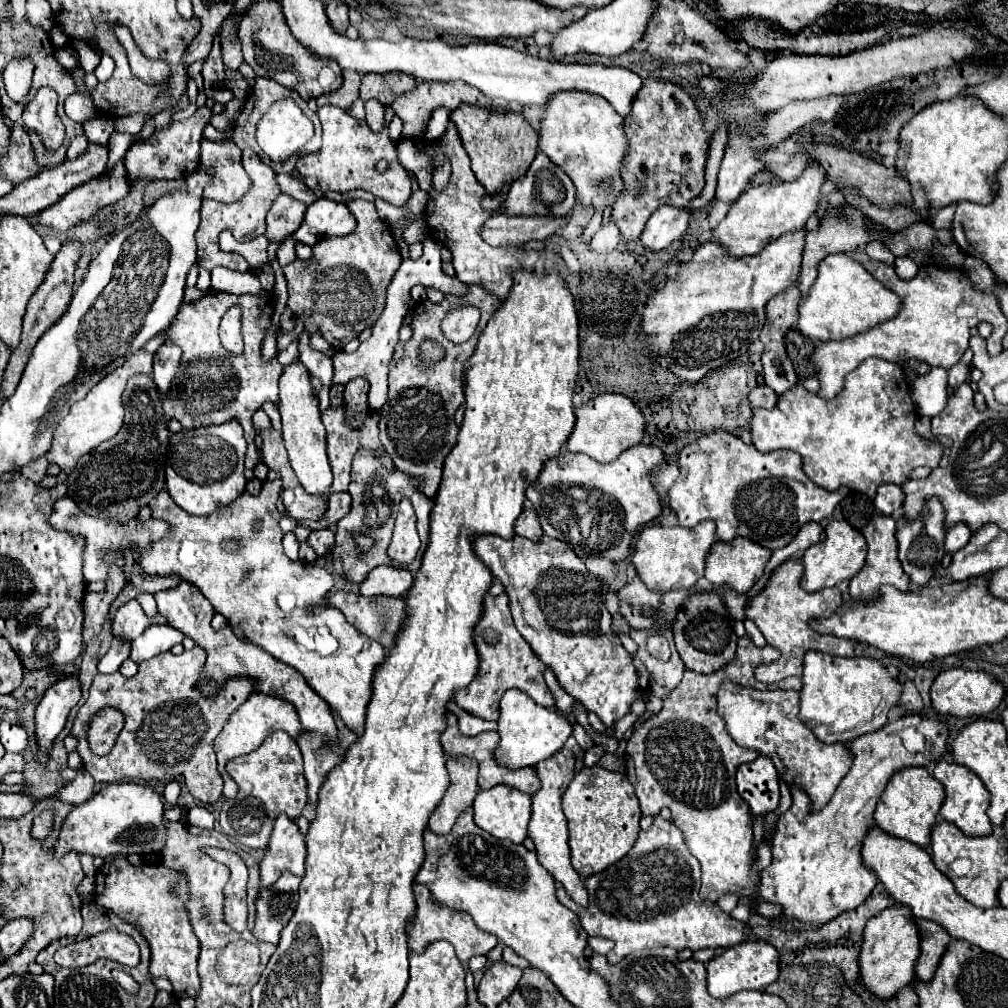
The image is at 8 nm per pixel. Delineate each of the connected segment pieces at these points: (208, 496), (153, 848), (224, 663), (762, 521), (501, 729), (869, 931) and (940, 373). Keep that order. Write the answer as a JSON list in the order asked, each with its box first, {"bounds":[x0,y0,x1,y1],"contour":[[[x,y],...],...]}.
[{"bounds":[166,422,246,516],"contour":[[[226,422],[210,428],[180,430],[170,436],[166,462],[166,488],[172,500],[186,512],[196,516],[212,514],[214,510],[236,500],[244,488],[244,454],[246,440],[238,422]]]},{"bounds":[54,782,166,858],"contour":[[[116,782],[108,784],[100,792],[96,792],[88,802],[76,806],[62,822],[60,834],[54,840],[54,858],[62,858],[66,852],[76,850],[76,854],[90,854],[90,856],[130,856],[130,854],[152,854],[164,846],[166,830],[164,830],[164,802],[162,798],[148,786],[136,782]]]},{"bounds":[154,580,344,808],"contour":[[[182,580],[174,588],[156,592],[154,598],[158,604],[158,612],[168,620],[170,626],[178,628],[182,634],[196,640],[198,646],[206,648],[208,660],[206,660],[206,674],[204,674],[204,680],[200,684],[202,692],[214,696],[224,686],[222,682],[226,682],[226,678],[250,674],[258,682],[258,692],[278,696],[296,708],[300,722],[302,722],[302,728],[304,728],[304,732],[296,738],[296,742],[298,742],[302,756],[304,756],[304,776],[308,782],[308,800],[310,800],[310,806],[316,808],[318,792],[320,792],[322,784],[326,782],[328,772],[344,760],[334,750],[338,746],[338,730],[336,730],[336,722],[332,718],[330,706],[314,690],[310,690],[306,680],[292,666],[286,666],[284,662],[276,660],[274,656],[264,652],[260,646],[256,646],[252,642],[244,642],[228,626],[224,626],[222,630],[212,630],[210,620],[214,616],[214,608],[194,584]]]},{"bounds":[668,432,844,550],"contour":[[[714,432],[704,434],[696,442],[688,444],[680,452],[680,478],[668,492],[670,508],[676,512],[680,526],[692,528],[700,520],[714,520],[716,522],[716,536],[722,542],[730,542],[736,536],[746,536],[768,550],[776,550],[786,546],[804,522],[820,522],[832,516],[834,506],[844,498],[844,490],[828,492],[810,482],[802,470],[800,454],[792,450],[772,450],[772,452],[758,452],[752,444],[744,444],[740,438],[728,432]]]},{"bounds":[494,688,572,770],"contour":[[[512,688],[506,690],[500,700],[498,734],[500,734],[500,742],[494,750],[494,758],[498,766],[518,770],[526,766],[536,766],[544,758],[550,758],[554,752],[558,752],[572,734],[572,724],[566,718],[558,716],[554,710],[538,706],[524,692]]]},{"bounds":[858,906,920,1000],"contour":[[[892,906],[866,922],[862,950],[858,956],[860,984],[880,1000],[894,998],[896,992],[914,982],[914,964],[920,950],[918,928],[910,922],[912,912],[906,906]]]},{"bounds":[912,366,948,416],"contour":[[[932,366],[928,374],[918,376],[912,384],[912,400],[920,416],[936,416],[944,410],[948,400],[948,372],[942,366]]]}]

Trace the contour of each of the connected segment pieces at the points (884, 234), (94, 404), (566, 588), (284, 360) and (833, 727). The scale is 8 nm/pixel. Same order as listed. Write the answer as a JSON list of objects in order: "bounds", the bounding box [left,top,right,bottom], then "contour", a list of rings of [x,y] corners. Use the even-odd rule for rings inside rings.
[{"bounds":[800,206,894,296],"contour":[[[844,206],[844,208],[828,208],[826,216],[820,220],[818,230],[806,232],[806,244],[804,244],[804,254],[802,254],[802,270],[800,270],[800,290],[802,296],[806,296],[808,288],[816,280],[816,266],[818,262],[828,256],[828,254],[850,254],[856,252],[858,246],[864,246],[872,240],[888,240],[894,234],[888,228],[882,228],[882,224],[874,224],[862,210],[854,206]]]},{"bounds":[20,350,152,482],"contour":[[[138,350],[122,366],[118,366],[118,370],[112,370],[106,378],[102,378],[102,382],[98,382],[86,394],[86,398],[82,398],[80,402],[76,402],[70,408],[70,412],[66,414],[66,418],[60,420],[60,424],[58,424],[58,428],[54,432],[50,450],[42,458],[38,458],[38,460],[30,462],[28,466],[24,466],[20,470],[20,474],[24,478],[32,480],[32,482],[40,482],[44,478],[44,474],[46,474],[46,466],[48,464],[56,464],[56,466],[60,466],[62,472],[70,474],[74,470],[76,462],[84,454],[88,454],[92,448],[100,446],[102,442],[110,440],[112,436],[116,436],[118,430],[120,430],[120,426],[122,426],[122,420],[124,420],[124,408],[122,408],[120,396],[124,392],[124,386],[126,386],[128,378],[134,376],[134,374],[138,374],[138,372],[146,372],[146,374],[152,372],[152,354],[146,354],[144,350]]]},{"bounds":[472,536,640,726],"contour":[[[474,536],[472,540],[474,554],[488,566],[488,570],[502,582],[510,598],[510,610],[518,632],[526,638],[538,658],[550,666],[560,682],[560,686],[576,700],[584,704],[588,712],[596,712],[598,718],[612,726],[614,720],[630,712],[630,704],[640,696],[636,684],[636,670],[632,666],[630,654],[624,650],[622,642],[614,636],[610,628],[610,612],[606,610],[608,584],[602,578],[596,578],[584,566],[582,558],[576,556],[570,546],[558,542],[556,538],[544,536],[538,542],[532,542],[524,536],[512,536],[504,540],[500,536]]]},{"bounds":[278,342,298,364],"contour":[[[292,342],[286,350],[280,350],[278,352],[278,362],[280,364],[290,364],[290,362],[294,362],[294,360],[298,360],[298,342]]]},{"bounds":[800,650,900,744],"contour":[[[810,650],[804,656],[800,718],[810,730],[814,730],[820,742],[846,744],[862,734],[880,730],[886,724],[888,710],[898,704],[900,690],[900,684],[874,658],[842,658]]]}]

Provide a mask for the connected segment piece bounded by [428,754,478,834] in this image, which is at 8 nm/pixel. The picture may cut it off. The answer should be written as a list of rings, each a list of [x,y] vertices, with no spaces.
[[[446,754],[446,768],[450,774],[450,786],[428,820],[428,828],[436,834],[448,834],[458,814],[464,810],[472,810],[472,802],[478,792],[476,760],[470,760],[466,756],[450,758]]]

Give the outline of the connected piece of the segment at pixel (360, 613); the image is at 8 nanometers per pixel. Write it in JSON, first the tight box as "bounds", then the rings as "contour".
{"bounds":[326,592,408,650],"contour":[[[336,592],[328,598],[326,606],[334,606],[338,608],[346,620],[356,626],[356,630],[360,630],[362,634],[366,634],[368,638],[376,640],[378,644],[382,644],[386,650],[392,650],[396,644],[396,638],[404,626],[404,620],[408,618],[408,606],[406,606],[406,596],[398,596],[398,598],[366,598],[362,594],[352,594],[352,592]]]}

